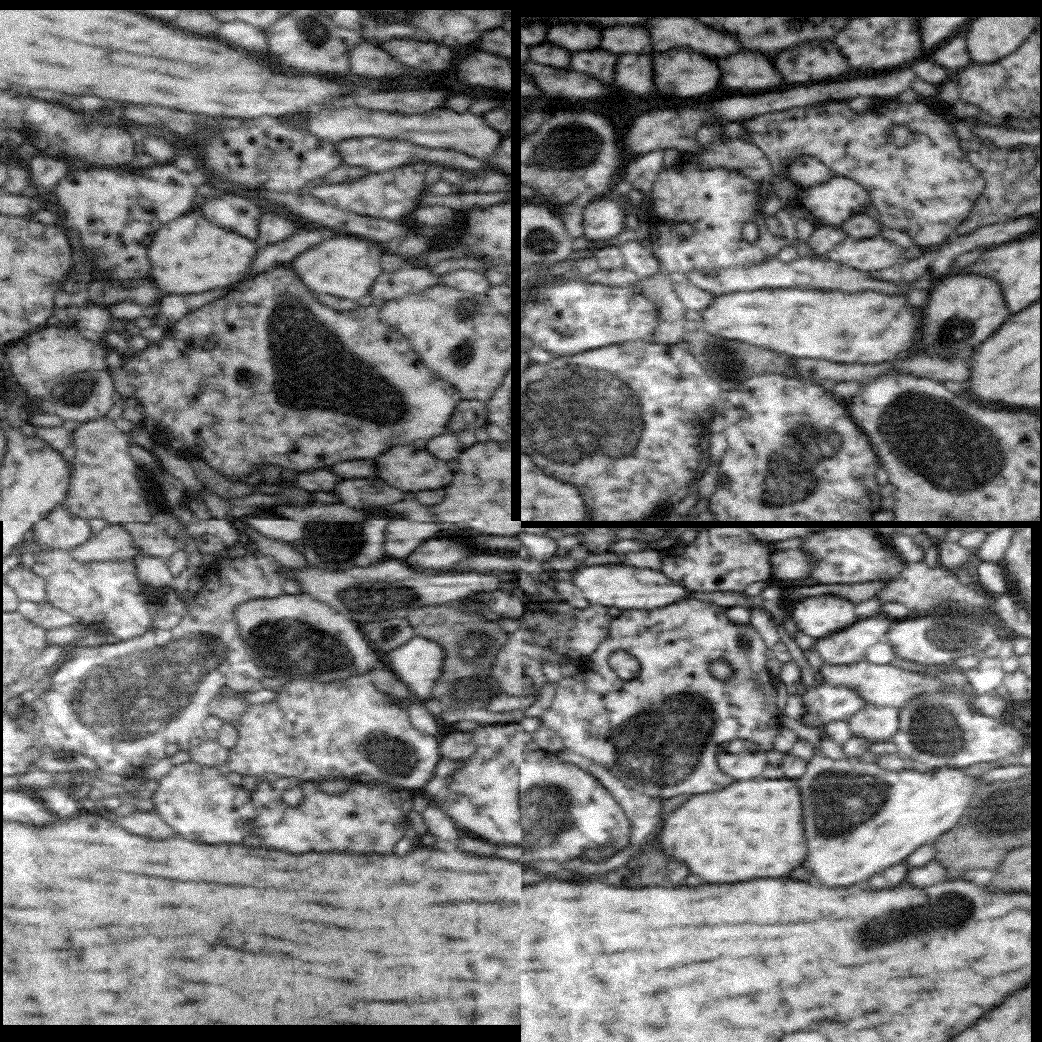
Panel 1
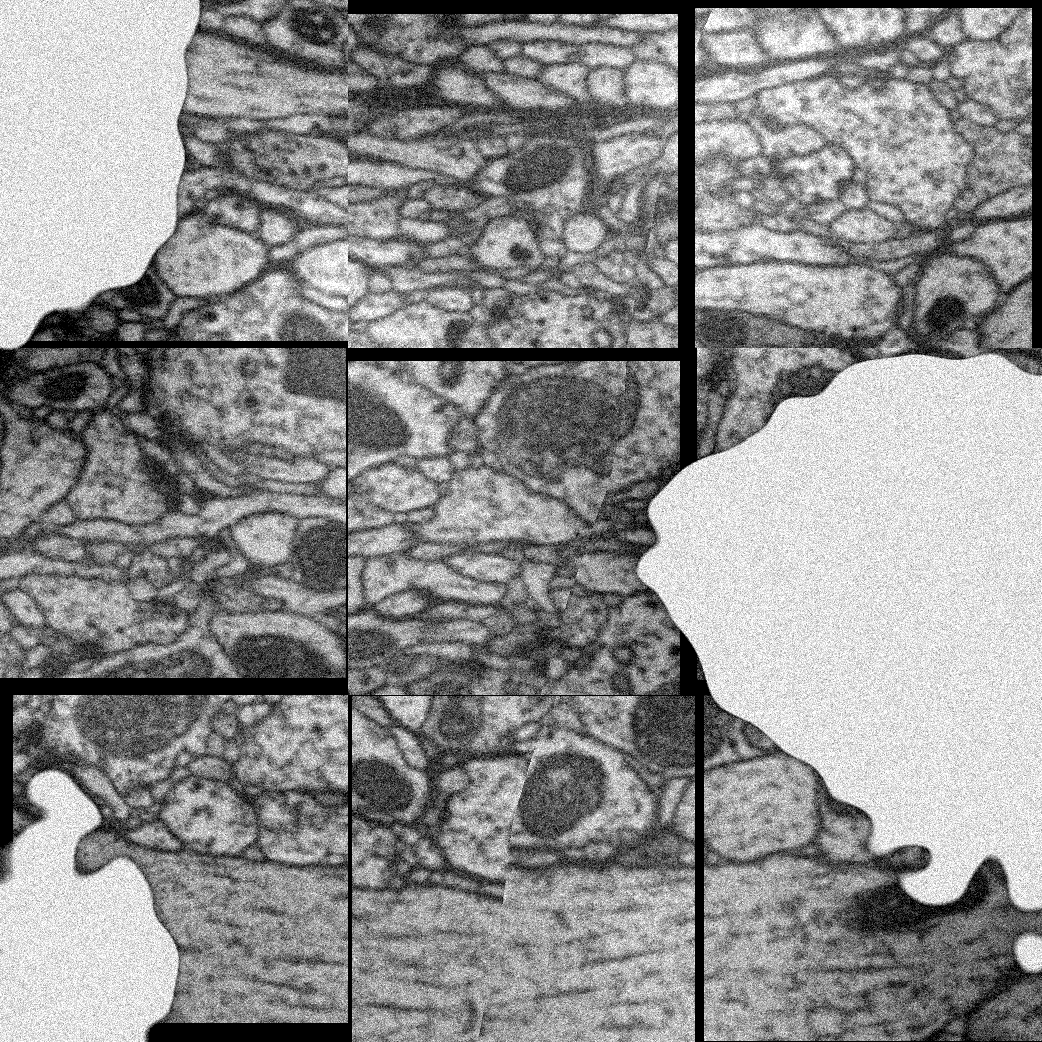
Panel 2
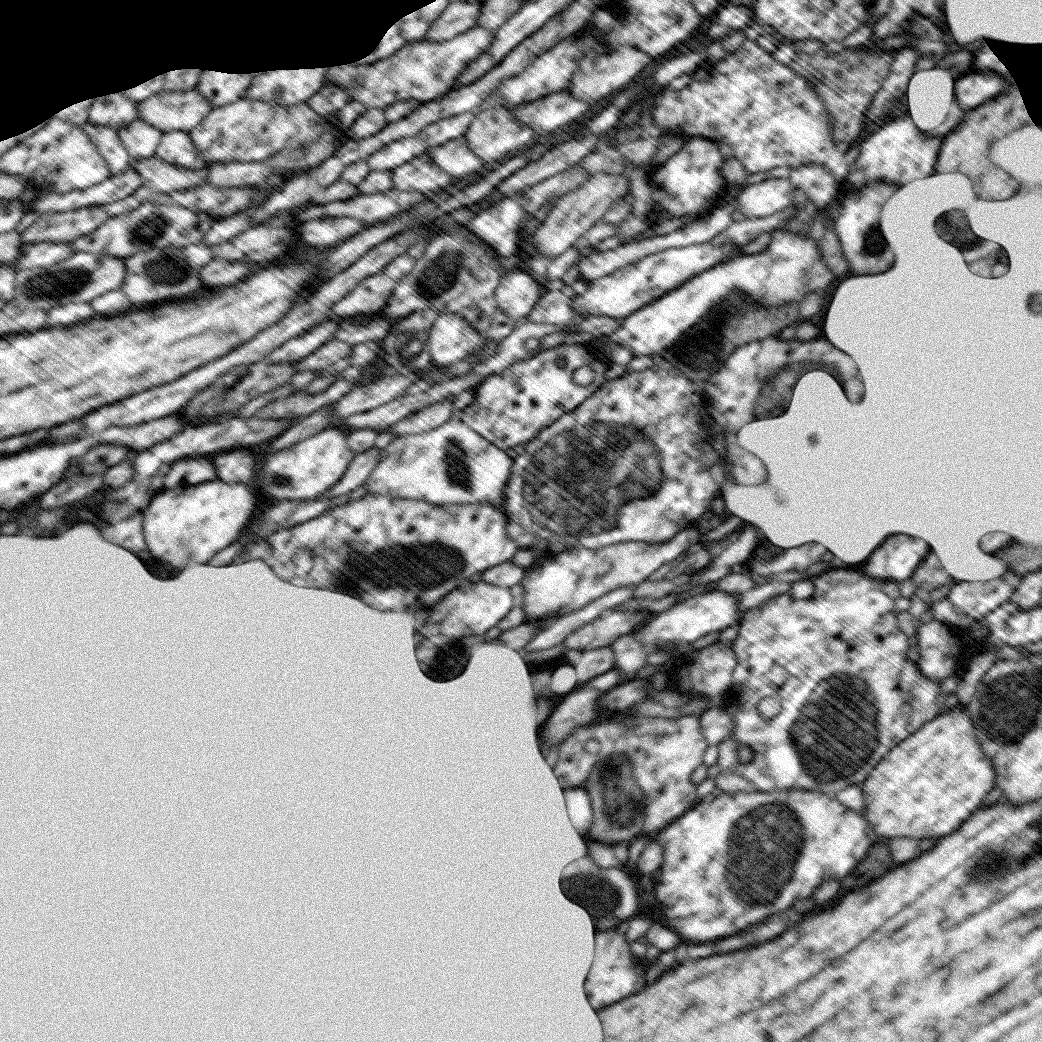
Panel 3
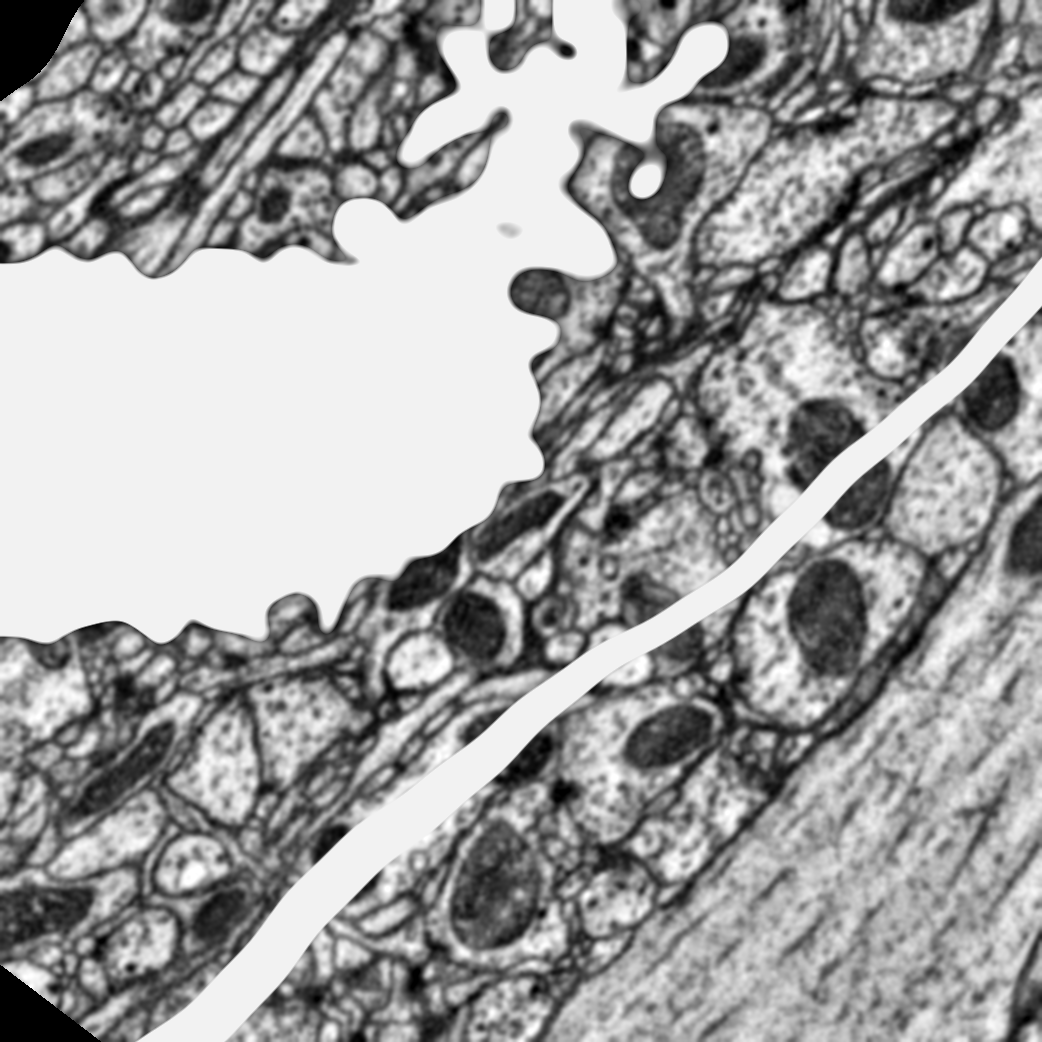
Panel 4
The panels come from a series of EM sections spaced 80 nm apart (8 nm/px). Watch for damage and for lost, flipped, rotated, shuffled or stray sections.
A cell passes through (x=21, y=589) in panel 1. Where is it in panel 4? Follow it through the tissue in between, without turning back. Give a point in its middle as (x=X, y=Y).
(x=384, y=919)

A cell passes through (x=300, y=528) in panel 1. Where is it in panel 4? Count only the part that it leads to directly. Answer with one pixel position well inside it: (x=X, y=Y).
(x=420, y=659)

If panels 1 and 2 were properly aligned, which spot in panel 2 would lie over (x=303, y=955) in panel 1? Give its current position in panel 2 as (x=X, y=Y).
(x=309, y=970)

